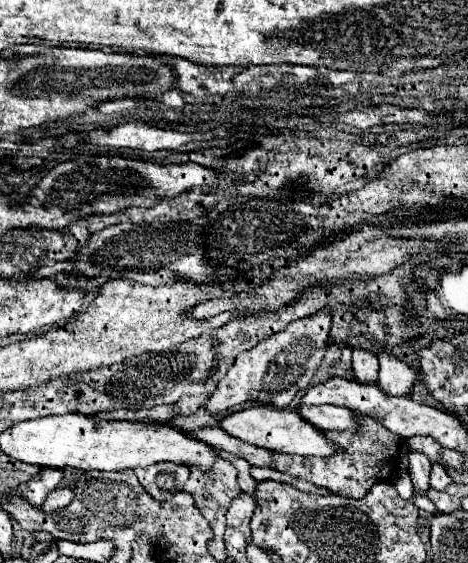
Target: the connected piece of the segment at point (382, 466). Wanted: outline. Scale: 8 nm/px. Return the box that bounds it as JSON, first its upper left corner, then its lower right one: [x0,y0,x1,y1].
[269,412,403,500]

